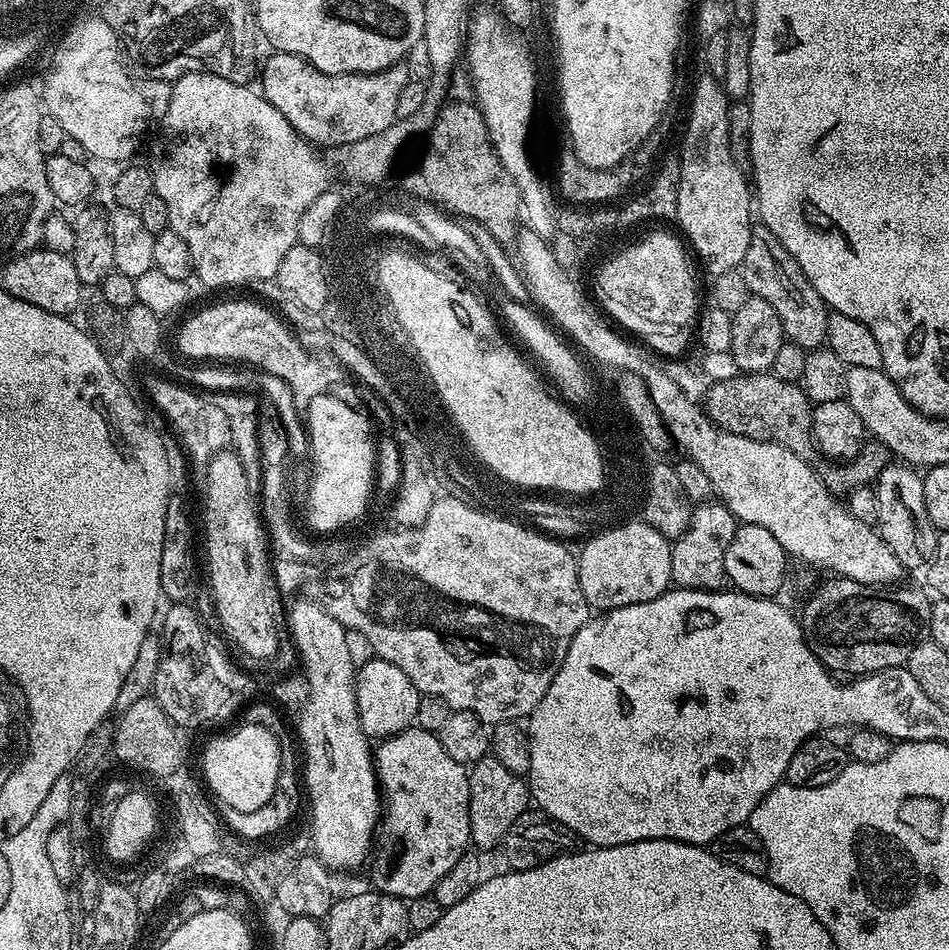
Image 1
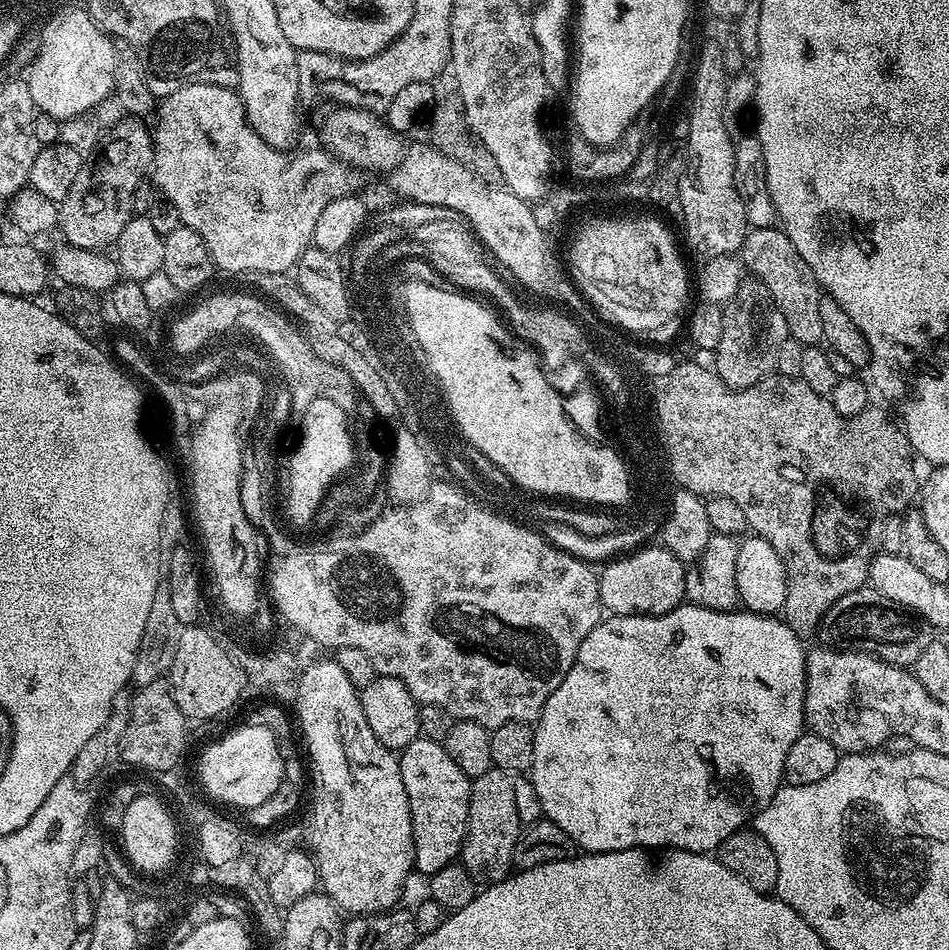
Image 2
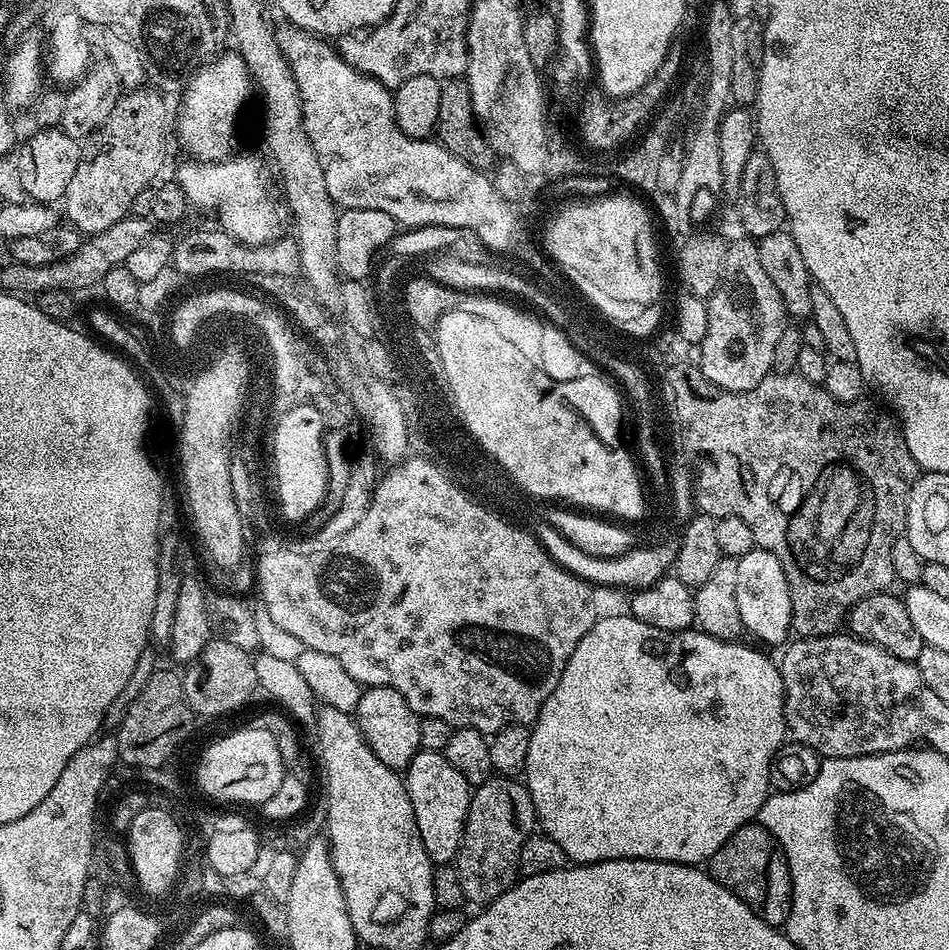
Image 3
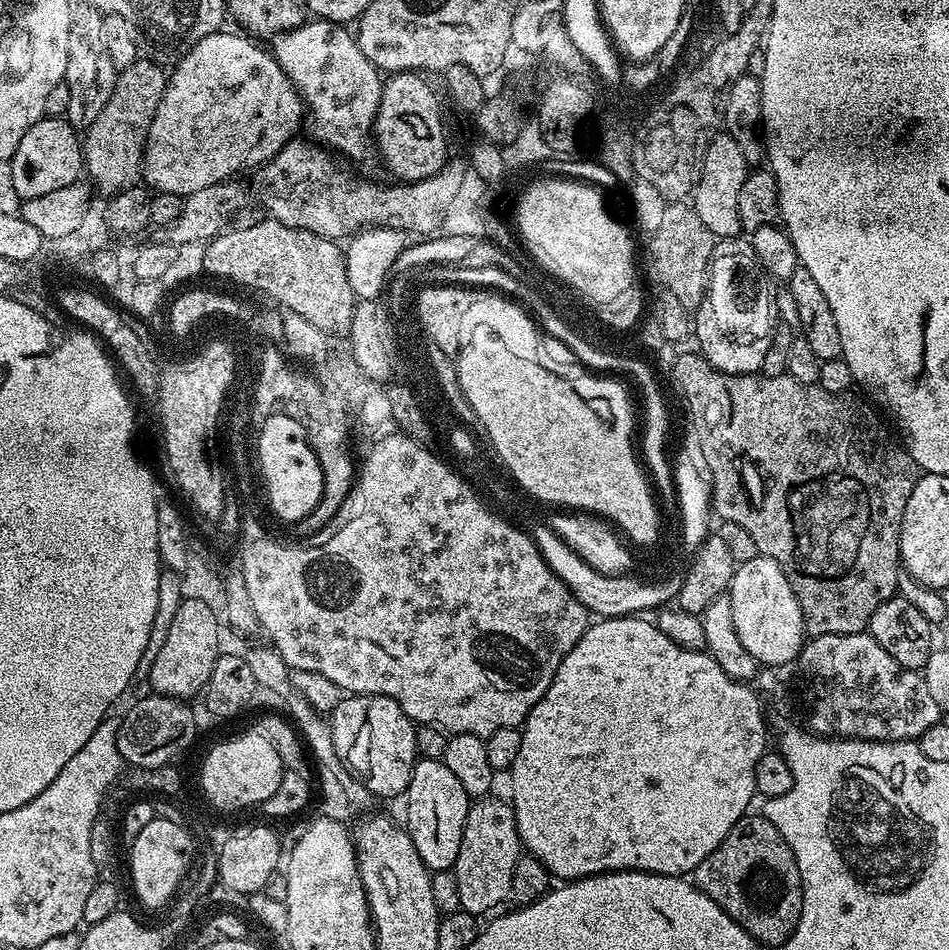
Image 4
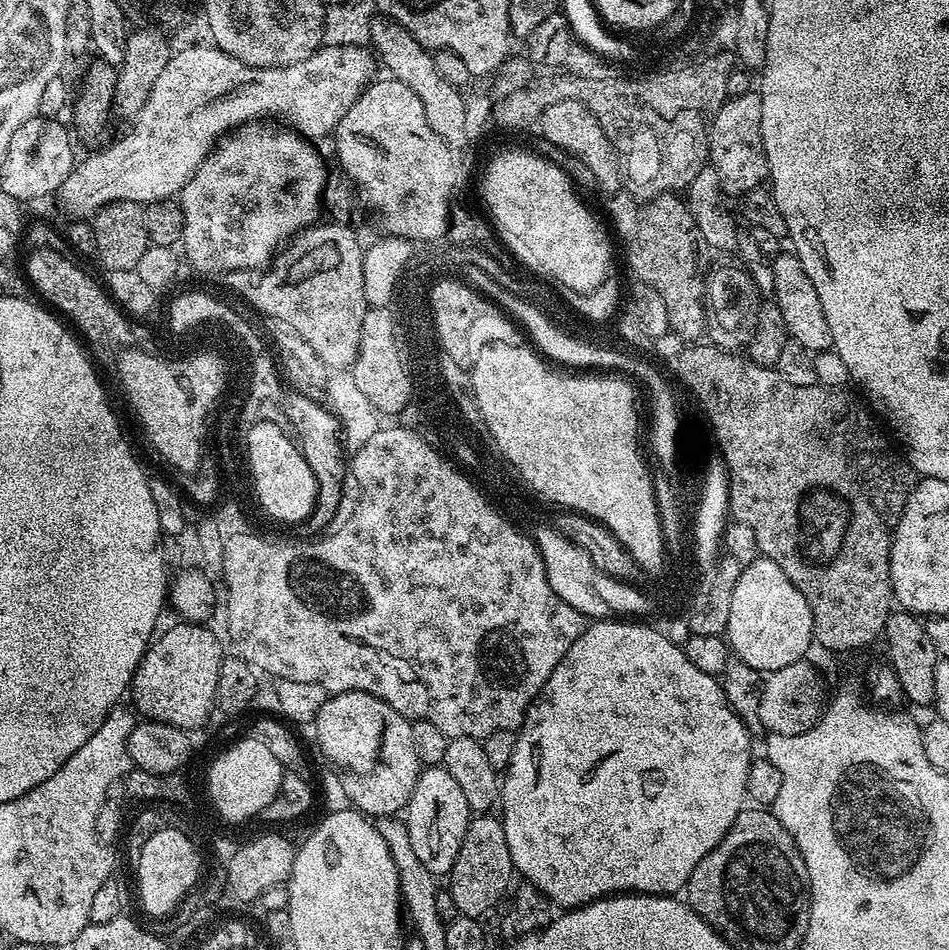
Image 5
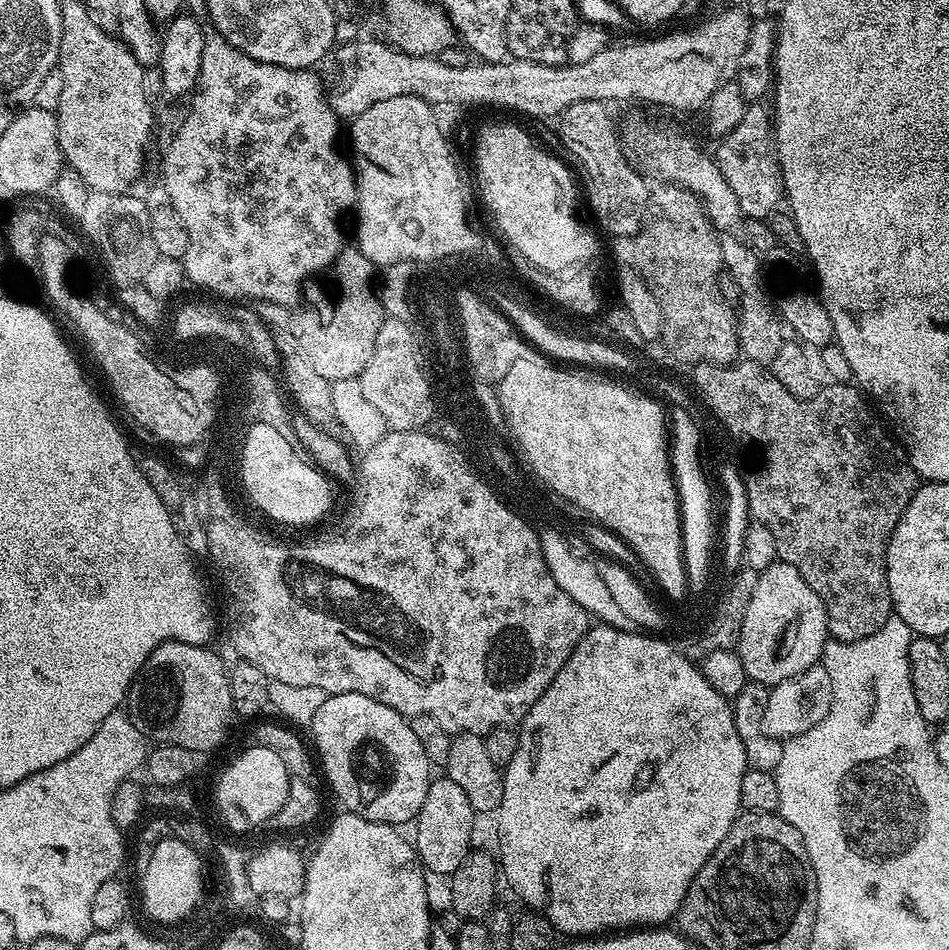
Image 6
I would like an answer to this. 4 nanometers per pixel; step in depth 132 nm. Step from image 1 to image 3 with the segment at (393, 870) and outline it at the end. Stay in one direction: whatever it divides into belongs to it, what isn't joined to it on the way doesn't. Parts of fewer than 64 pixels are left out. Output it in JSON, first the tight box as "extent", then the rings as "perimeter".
{"extent":[402,752,470,866],"perimeter":[[[417,752],[408,763],[402,779],[413,804],[414,818],[417,820],[418,834],[422,845],[431,858],[433,865],[448,866],[455,861],[460,852],[460,843],[464,833],[464,823],[468,817],[470,786],[443,752]]]}

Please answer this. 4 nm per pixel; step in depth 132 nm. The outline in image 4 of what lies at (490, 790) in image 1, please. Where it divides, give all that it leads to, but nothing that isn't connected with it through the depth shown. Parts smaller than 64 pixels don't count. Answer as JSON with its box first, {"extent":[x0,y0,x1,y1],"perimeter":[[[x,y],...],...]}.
{"extent":[454,794,522,914],"perimeter":[[[496,794],[477,799],[466,814],[462,846],[454,871],[458,878],[458,898],[463,911],[473,914],[491,913],[512,895],[514,862],[522,855],[522,845],[516,815],[507,799],[499,800]]]}

